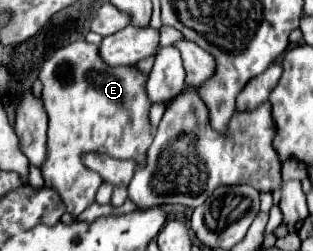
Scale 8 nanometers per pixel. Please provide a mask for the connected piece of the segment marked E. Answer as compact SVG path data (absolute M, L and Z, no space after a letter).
M76 40L46 60L40 80L44 84L42 100L50 118L46 142L48 156L40 172L44 184L58 190L66 210L76 218L94 202L96 190L102 184L102 178L84 166L82 156L86 152L134 160L140 168L146 164L146 152L154 140L148 118L152 106L146 96L148 74L142 74L136 66L110 68L100 60L98 44Z

